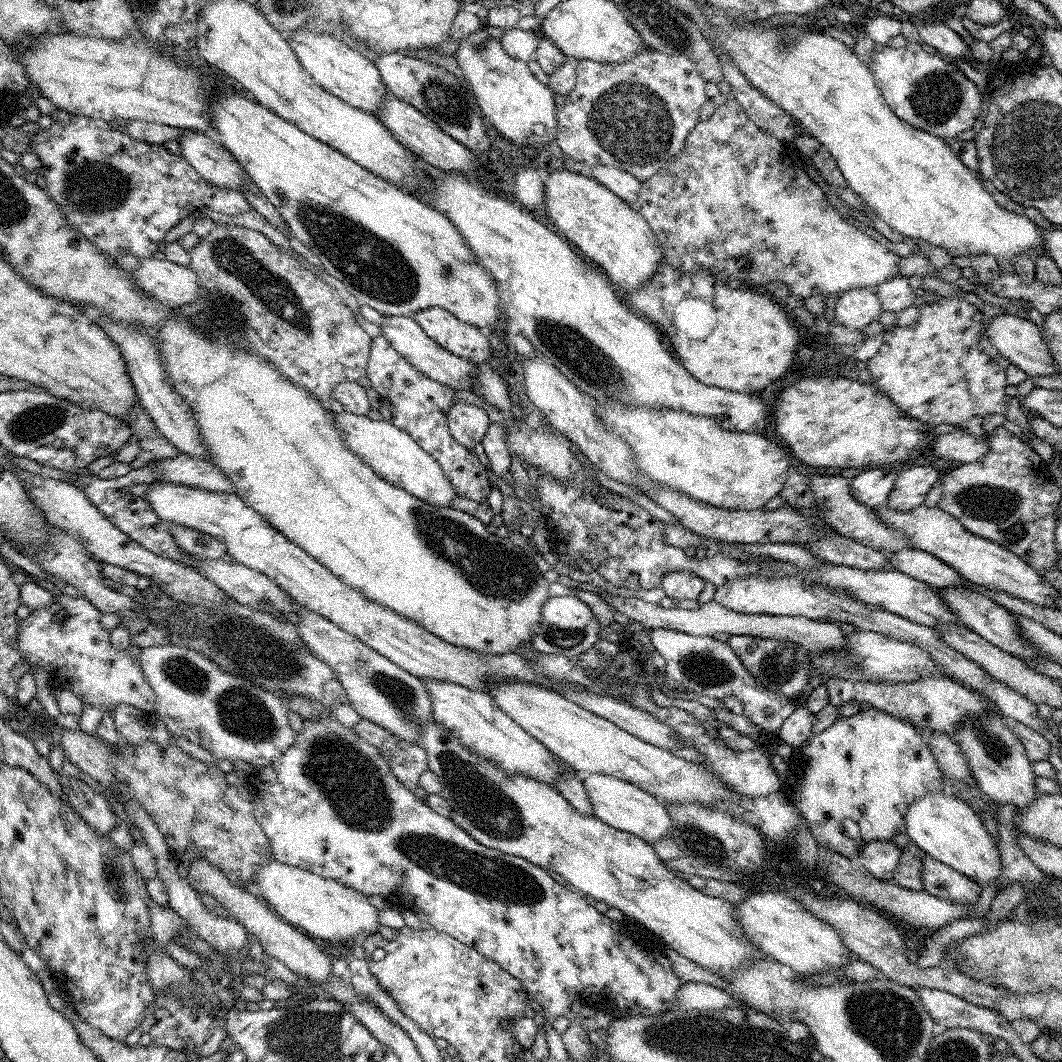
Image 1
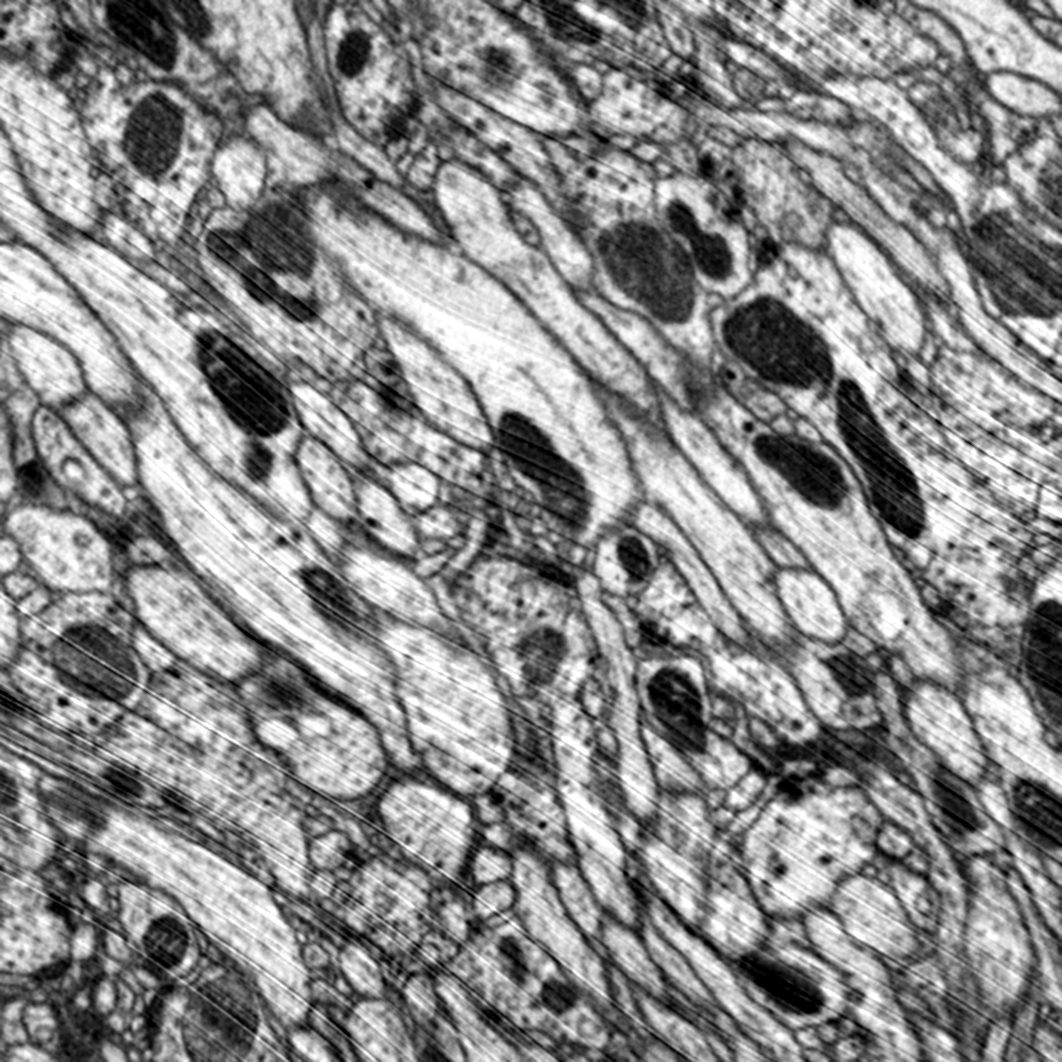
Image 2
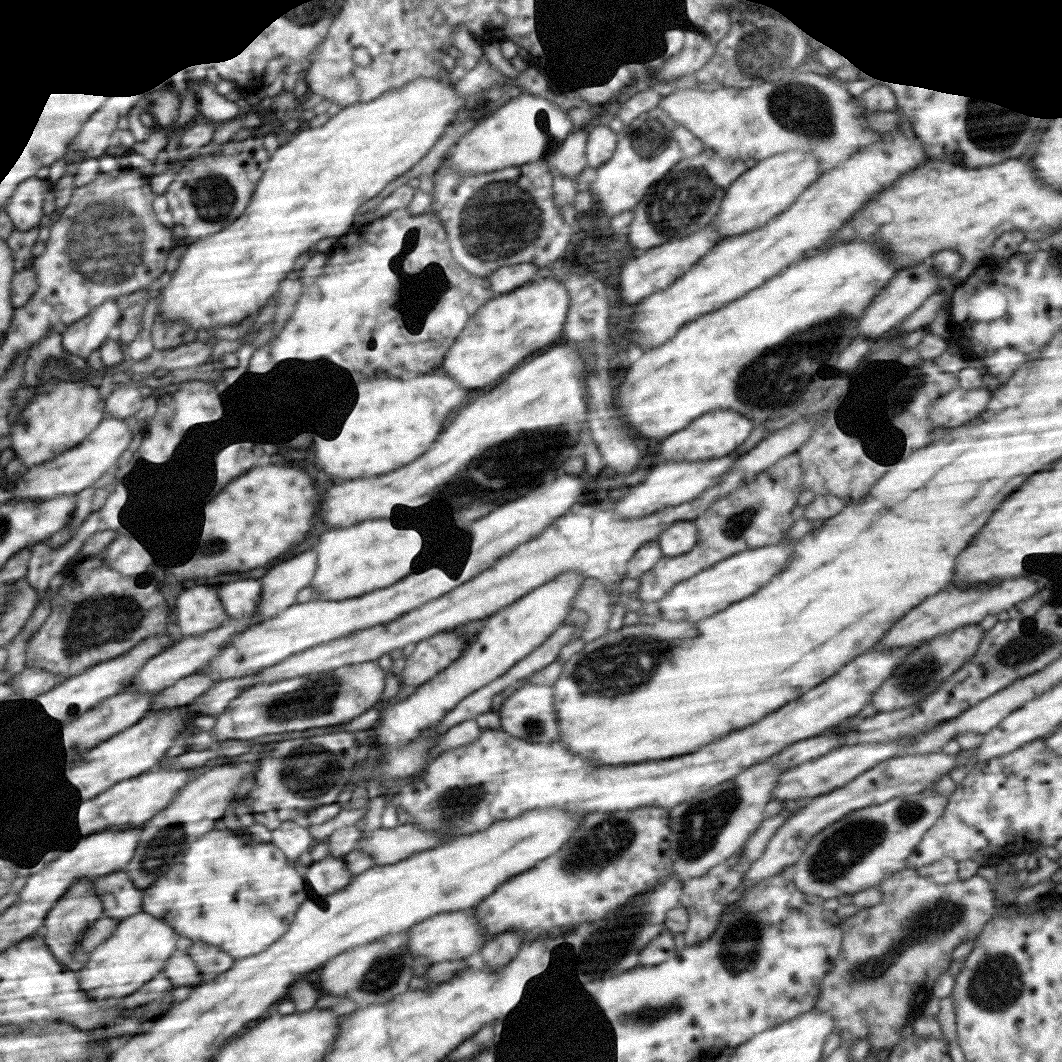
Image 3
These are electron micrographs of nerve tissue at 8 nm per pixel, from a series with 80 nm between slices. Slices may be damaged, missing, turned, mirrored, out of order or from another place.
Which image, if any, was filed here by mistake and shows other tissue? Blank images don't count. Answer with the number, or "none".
none

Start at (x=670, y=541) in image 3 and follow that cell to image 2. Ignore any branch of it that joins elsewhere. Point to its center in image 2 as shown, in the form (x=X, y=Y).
(x=415, y=488)

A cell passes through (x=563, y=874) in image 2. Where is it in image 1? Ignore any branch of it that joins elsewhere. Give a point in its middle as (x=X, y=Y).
(x=917, y=564)

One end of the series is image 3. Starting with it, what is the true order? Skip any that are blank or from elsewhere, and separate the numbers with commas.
3, 1, 2

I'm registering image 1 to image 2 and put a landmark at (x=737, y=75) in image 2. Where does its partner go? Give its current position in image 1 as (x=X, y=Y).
(x=65, y=772)

